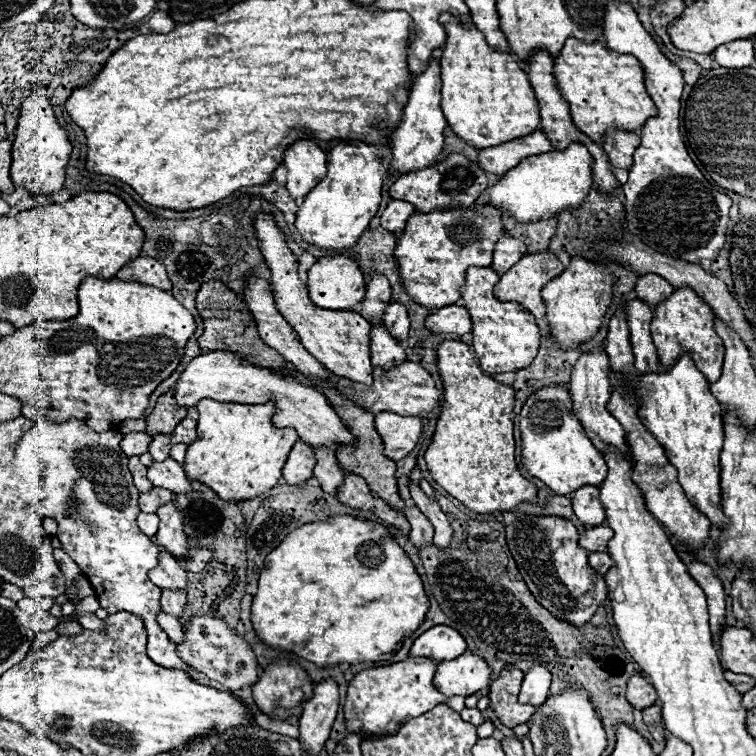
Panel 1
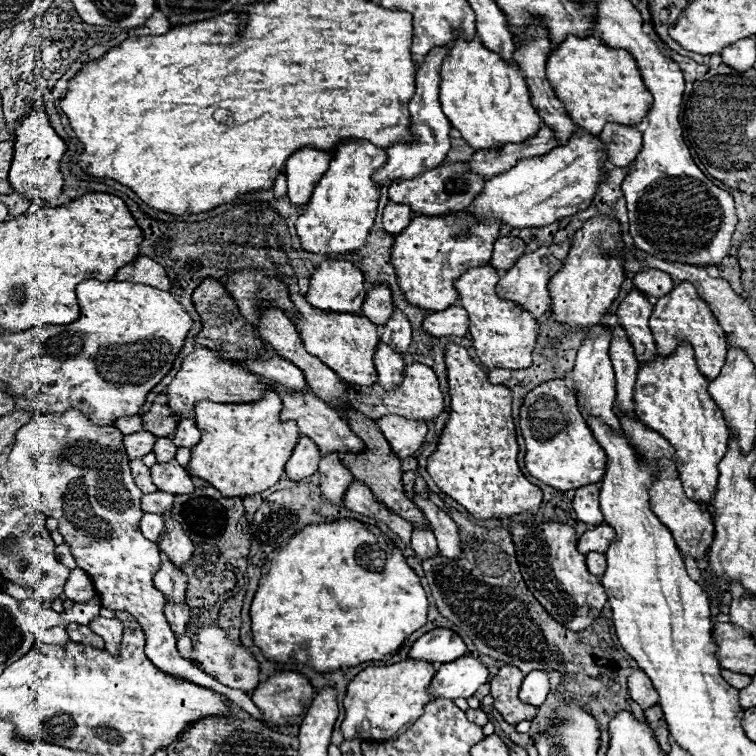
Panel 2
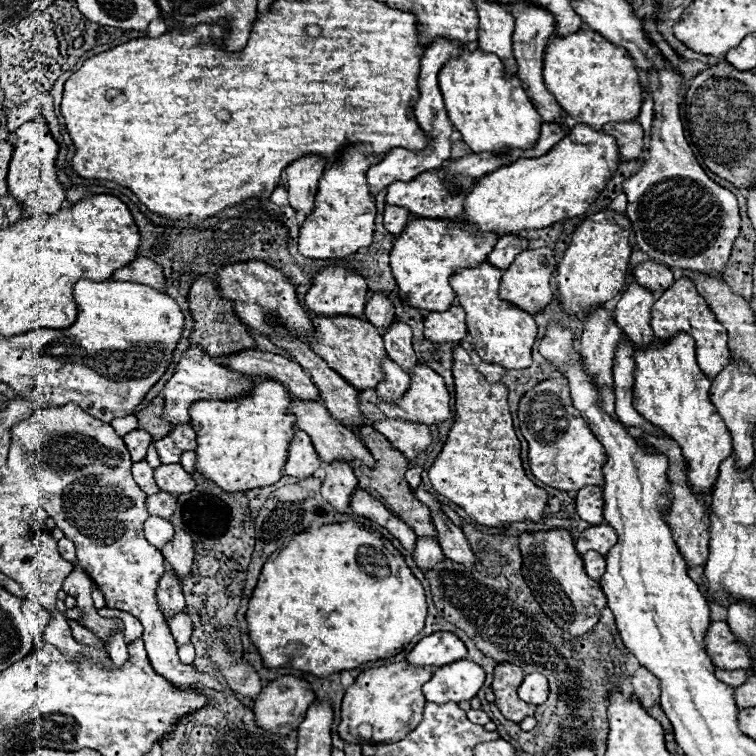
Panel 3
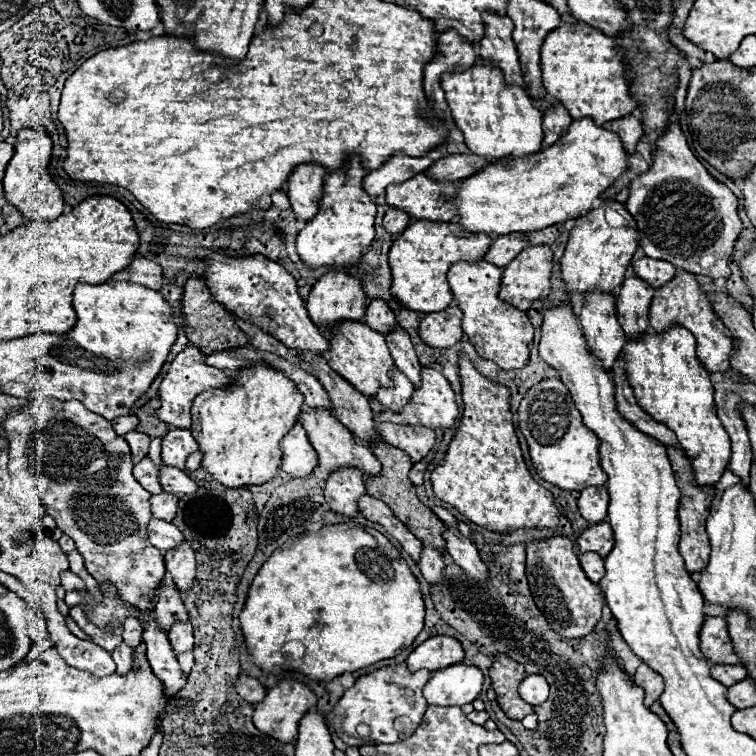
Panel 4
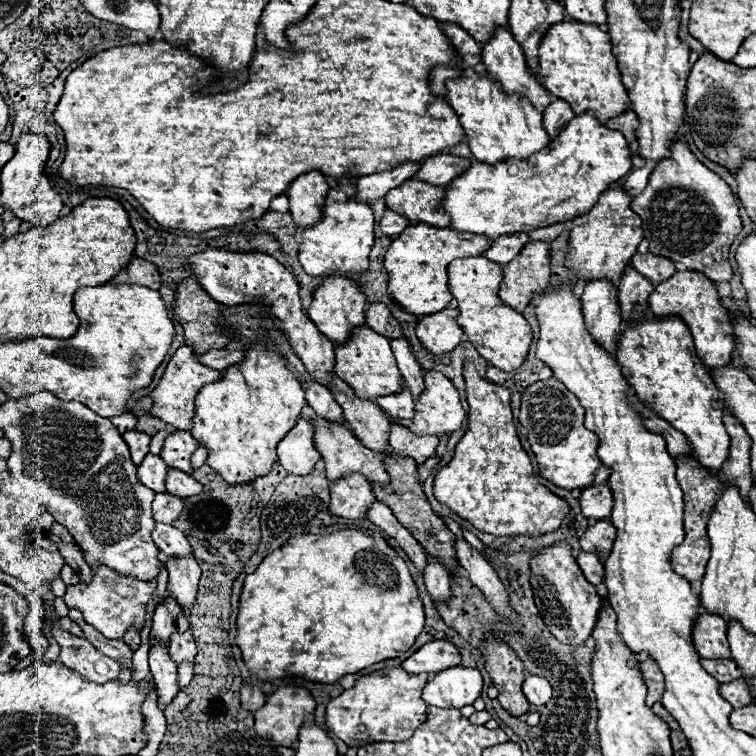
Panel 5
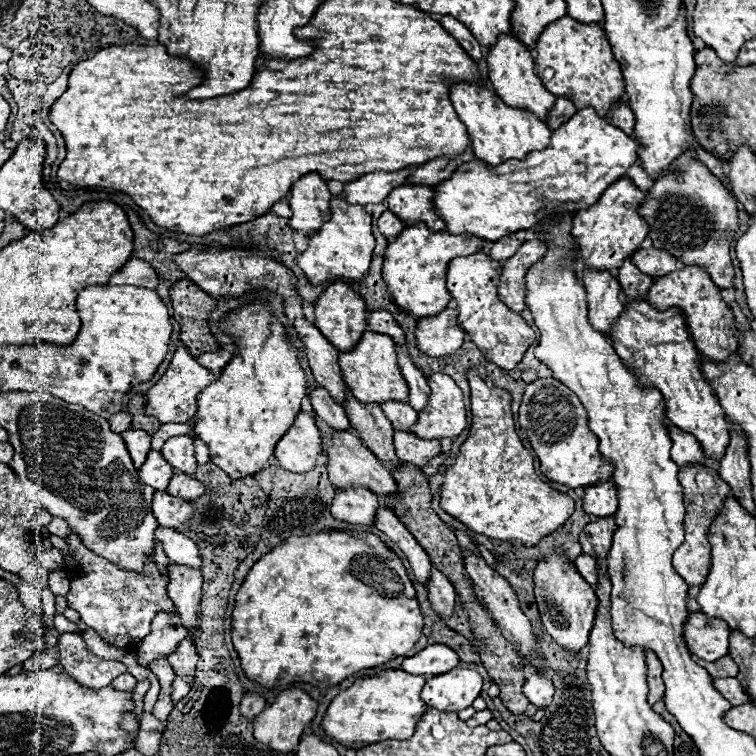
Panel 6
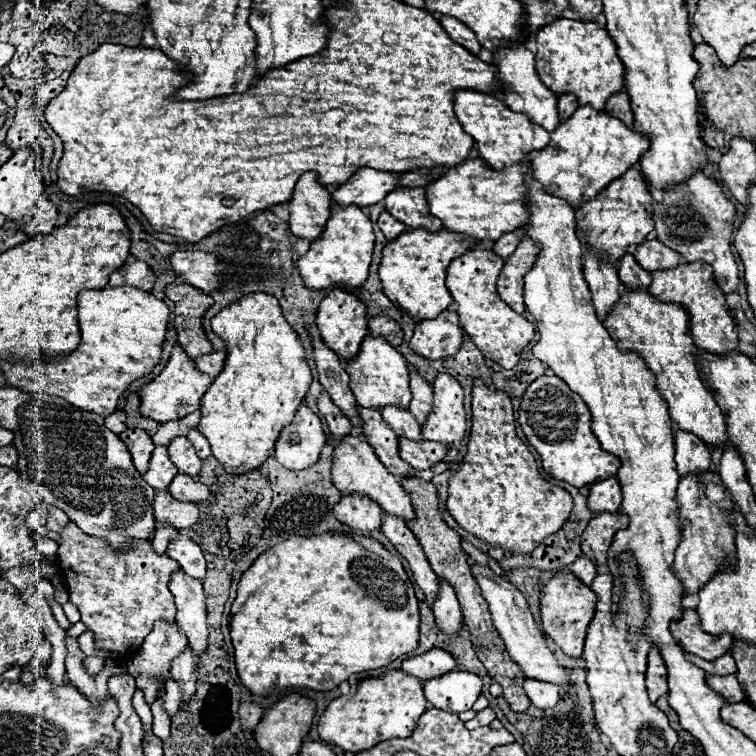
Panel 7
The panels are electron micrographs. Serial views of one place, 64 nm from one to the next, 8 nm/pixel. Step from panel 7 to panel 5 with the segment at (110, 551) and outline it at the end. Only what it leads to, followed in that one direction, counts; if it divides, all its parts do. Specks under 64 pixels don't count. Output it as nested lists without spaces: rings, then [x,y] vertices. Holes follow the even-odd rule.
[[[100,564],[92,570],[90,584],[80,582],[80,584],[68,586],[64,600],[66,600],[68,608],[78,608],[82,612],[84,620],[90,626],[94,626],[98,632],[102,632],[106,638],[118,640],[124,636],[124,632],[128,628],[134,628],[138,632],[144,630],[146,608],[148,608],[148,602],[154,598],[156,584],[158,584],[158,578],[144,582],[144,580],[138,580],[132,576],[118,574],[118,572],[110,570],[108,566]]]

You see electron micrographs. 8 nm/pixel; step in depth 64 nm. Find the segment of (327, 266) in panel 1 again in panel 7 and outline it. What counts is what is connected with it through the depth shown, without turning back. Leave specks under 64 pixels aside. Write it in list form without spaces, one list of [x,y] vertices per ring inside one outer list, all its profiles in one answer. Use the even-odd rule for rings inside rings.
[[[334,288],[318,306],[318,314],[316,314],[316,326],[320,330],[320,336],[324,340],[324,344],[338,354],[340,360],[350,360],[356,358],[362,346],[362,340],[368,336],[368,328],[366,328],[366,306],[354,298],[352,294],[346,294],[340,288]]]

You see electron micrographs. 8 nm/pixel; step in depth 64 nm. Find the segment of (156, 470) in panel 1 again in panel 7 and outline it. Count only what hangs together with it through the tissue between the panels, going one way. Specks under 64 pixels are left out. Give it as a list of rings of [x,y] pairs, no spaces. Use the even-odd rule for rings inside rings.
[[[178,474],[168,486],[168,494],[172,494],[182,502],[204,502],[210,498],[208,486],[204,486],[202,482],[196,482],[188,474]]]

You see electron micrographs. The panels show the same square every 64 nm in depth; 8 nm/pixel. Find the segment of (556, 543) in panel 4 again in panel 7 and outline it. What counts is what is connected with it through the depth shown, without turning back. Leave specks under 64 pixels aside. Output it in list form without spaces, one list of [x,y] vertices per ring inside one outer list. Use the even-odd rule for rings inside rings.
[[[556,572],[542,588],[542,598],[540,598],[542,628],[570,658],[582,658],[586,628],[594,618],[594,606],[596,606],[596,594],[588,586],[578,582],[572,574]]]

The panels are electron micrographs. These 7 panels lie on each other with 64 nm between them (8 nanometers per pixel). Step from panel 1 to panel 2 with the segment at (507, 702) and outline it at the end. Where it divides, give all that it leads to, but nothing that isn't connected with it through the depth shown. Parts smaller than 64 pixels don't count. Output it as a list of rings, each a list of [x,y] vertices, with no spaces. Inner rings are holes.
[[[502,666],[492,678],[492,696],[494,696],[494,708],[502,714],[502,718],[508,724],[518,724],[522,720],[532,720],[536,716],[536,706],[528,706],[516,698],[520,690],[520,682],[524,680],[524,674],[516,666]]]

